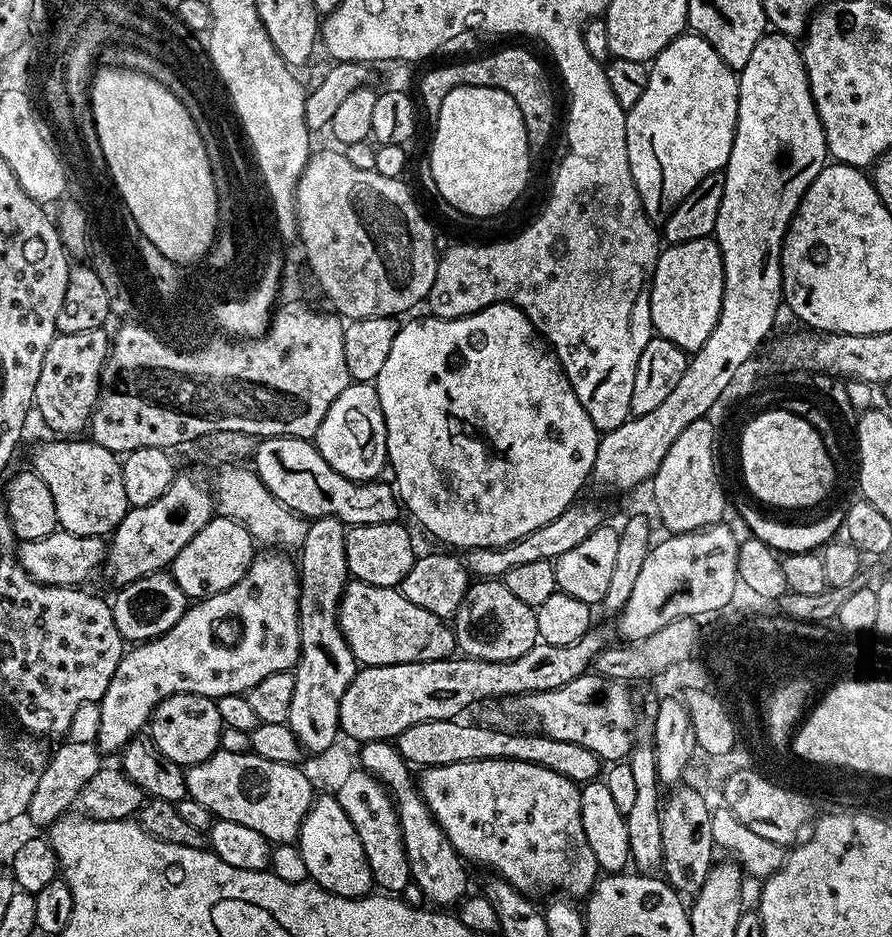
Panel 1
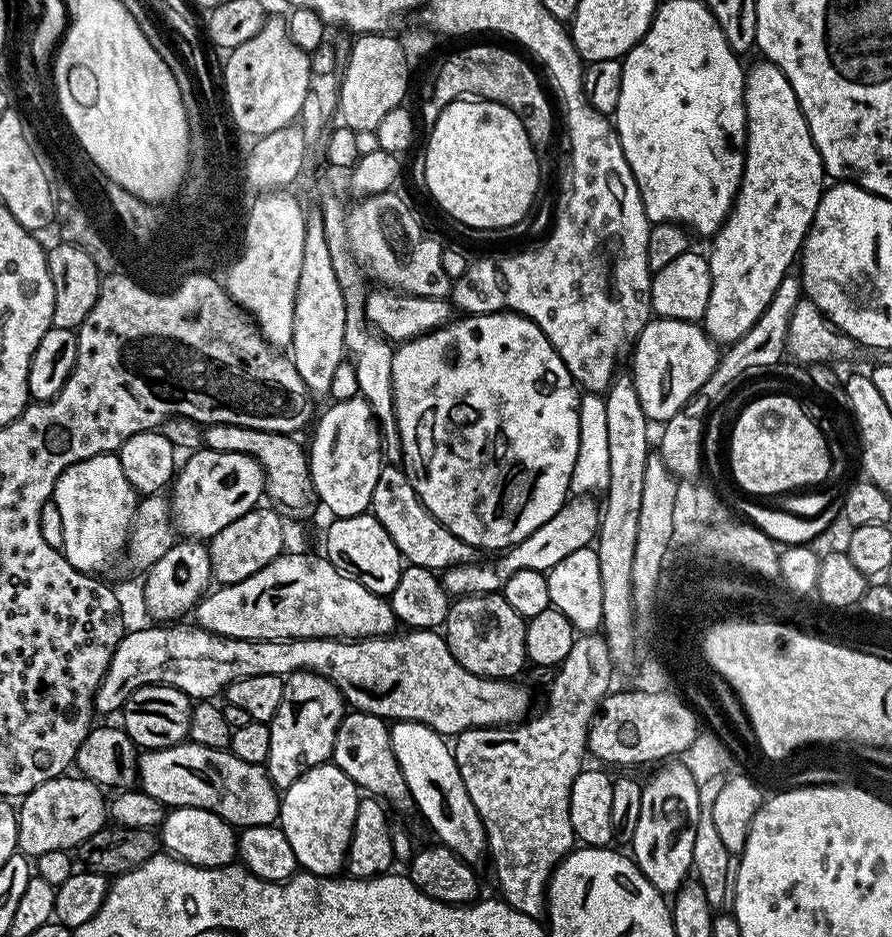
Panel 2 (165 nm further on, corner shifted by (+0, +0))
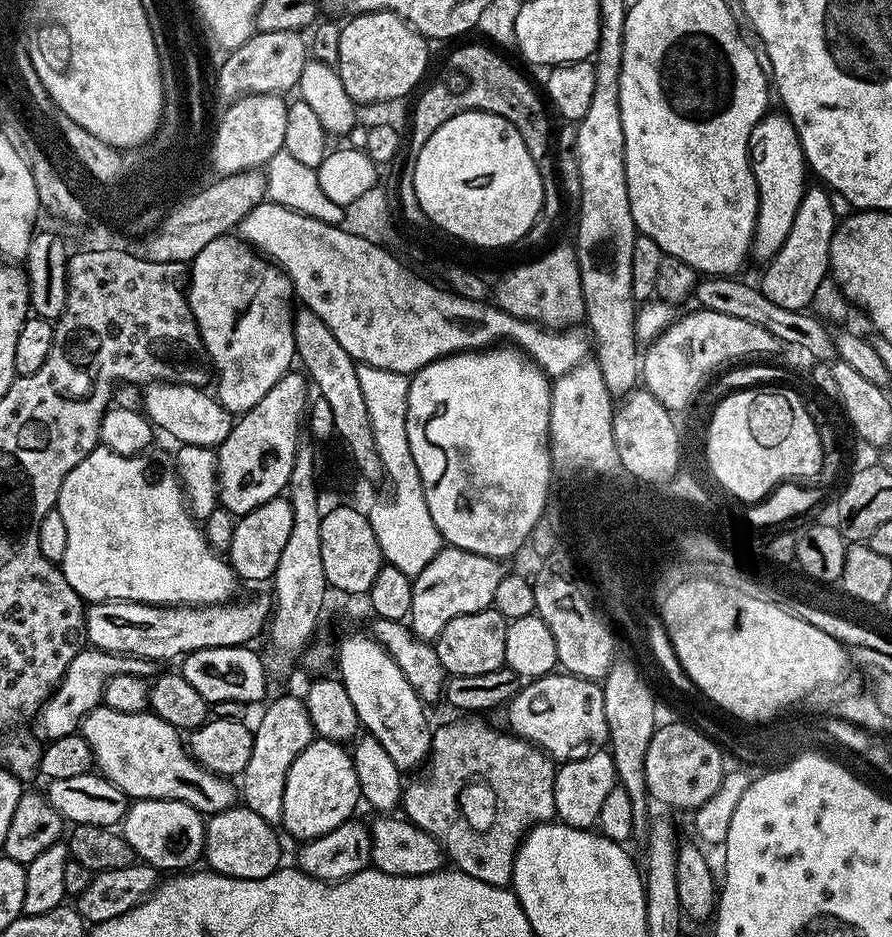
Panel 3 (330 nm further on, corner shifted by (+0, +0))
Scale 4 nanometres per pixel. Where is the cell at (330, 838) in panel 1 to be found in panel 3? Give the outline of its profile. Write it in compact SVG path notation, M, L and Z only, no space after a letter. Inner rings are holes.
M313 738L306 750L294 758L294 766L290 766L290 774L286 774L282 828L296 842L307 842L322 834L330 834L330 830L353 819L355 812L352 811L361 800L351 751L333 740Z

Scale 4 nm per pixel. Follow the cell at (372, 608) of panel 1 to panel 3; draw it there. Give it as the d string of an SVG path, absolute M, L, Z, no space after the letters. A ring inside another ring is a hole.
M266 595L248 596L245 600L221 604L201 604L199 606L165 606L163 604L139 604L133 600L107 600L101 604L88 604L84 613L84 635L87 643L104 652L119 656L137 656L143 660L176 660L191 652L222 646L247 645L256 635L265 631L273 612L273 601Z

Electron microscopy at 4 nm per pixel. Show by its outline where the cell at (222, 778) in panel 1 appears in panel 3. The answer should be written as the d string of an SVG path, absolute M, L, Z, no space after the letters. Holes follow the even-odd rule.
M101 706L86 714L78 732L89 744L99 775L132 800L186 802L201 814L221 812L237 803L237 785L229 777L203 768L188 751L175 726L151 710L124 713Z

